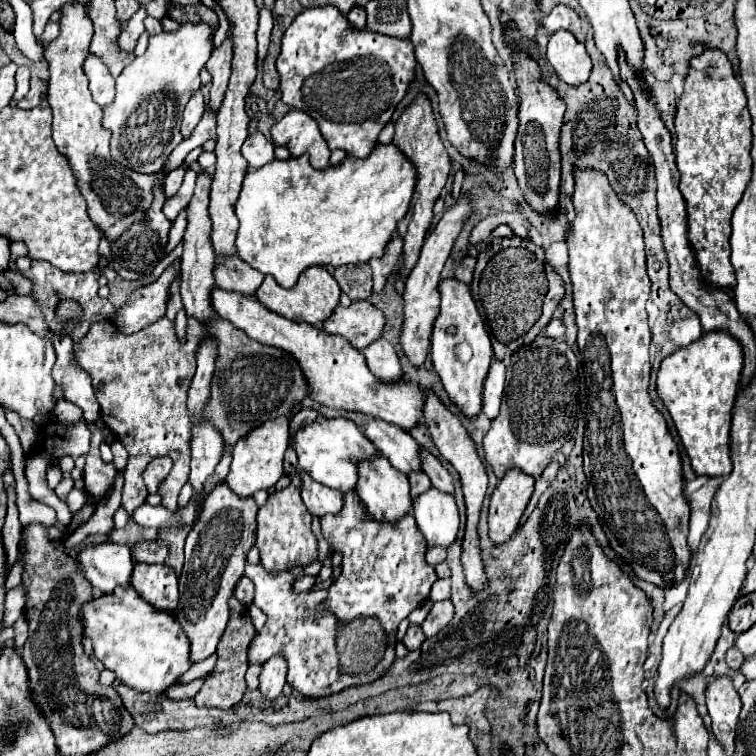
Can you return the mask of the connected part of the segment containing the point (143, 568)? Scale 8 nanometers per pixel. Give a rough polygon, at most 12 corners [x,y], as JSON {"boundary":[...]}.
{"boundary":[[136,565],[134,589],[152,607],[175,611],[178,577],[168,565]]}

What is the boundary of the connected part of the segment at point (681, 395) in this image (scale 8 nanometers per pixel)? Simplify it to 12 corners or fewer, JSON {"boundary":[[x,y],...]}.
{"boundary":[[704,333],[658,395],[696,475],[732,471],[740,341]]}

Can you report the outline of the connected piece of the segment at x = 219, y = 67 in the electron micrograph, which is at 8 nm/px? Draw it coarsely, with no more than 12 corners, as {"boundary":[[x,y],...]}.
{"boundary":[[232,23],[206,63],[212,75],[210,107],[216,113],[232,75]]}

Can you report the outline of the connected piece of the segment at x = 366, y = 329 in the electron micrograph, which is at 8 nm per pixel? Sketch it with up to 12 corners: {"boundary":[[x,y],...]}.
{"boundary":[[370,301],[338,305],[324,331],[358,351],[384,333],[384,311]]}

